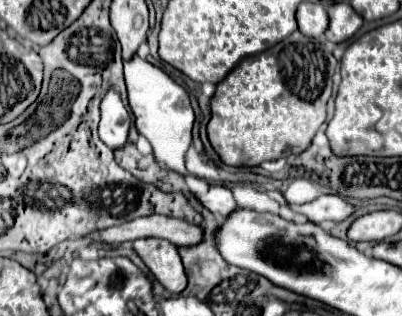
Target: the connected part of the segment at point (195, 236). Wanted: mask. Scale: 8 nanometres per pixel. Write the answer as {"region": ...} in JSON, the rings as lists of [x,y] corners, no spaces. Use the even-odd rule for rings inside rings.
{"region":[[[148,215],[148,217],[138,217],[128,223],[104,229],[98,233],[98,237],[104,243],[124,243],[124,241],[134,241],[140,237],[162,237],[172,241],[178,247],[202,243],[204,241],[204,229],[200,225],[188,223],[184,219],[168,217],[168,215]]]}

